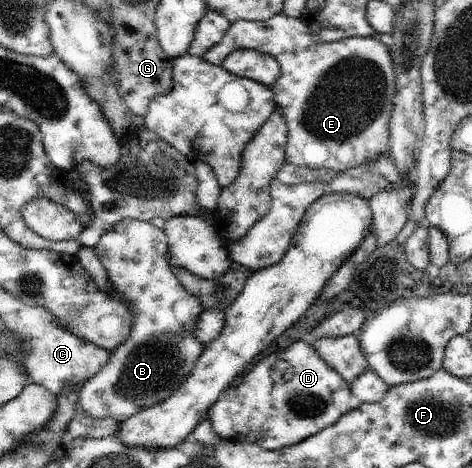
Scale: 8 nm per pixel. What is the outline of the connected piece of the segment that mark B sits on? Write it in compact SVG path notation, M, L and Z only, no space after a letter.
M124 218L100 237L95 248L115 290L121 292L119 298L132 312L133 325L128 340L115 348L102 370L83 384L78 407L92 418L114 418L121 422L140 410L166 402L192 374L198 356L206 348L206 345L194 336L194 326L204 308L200 299L188 294L172 272L167 259L166 233L149 221Z

